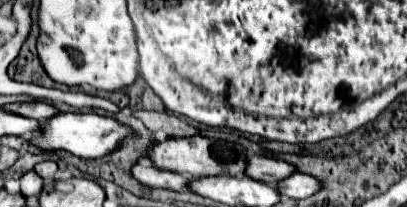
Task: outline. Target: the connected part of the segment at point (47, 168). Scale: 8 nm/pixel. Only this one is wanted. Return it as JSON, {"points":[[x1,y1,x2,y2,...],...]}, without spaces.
{"points":[[44,161,44,163,38,163,38,165,34,167,34,171,40,173,42,179,52,179,54,173,56,173,56,169,58,169,58,167,56,167,54,161]]}

